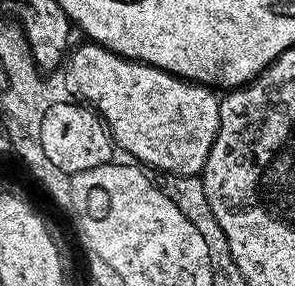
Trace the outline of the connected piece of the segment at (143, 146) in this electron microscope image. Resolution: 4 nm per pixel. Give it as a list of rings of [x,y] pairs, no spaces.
[[[76,44],[66,58],[67,77],[71,80],[72,87],[84,97],[80,98],[106,122],[115,144],[144,164],[167,173],[175,173],[178,177],[202,174],[219,130],[220,98],[216,90],[200,85],[197,81],[184,81],[182,77],[175,77],[152,65],[144,65],[141,61],[130,61],[103,45],[83,44],[87,45]]]

